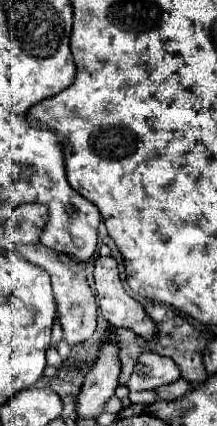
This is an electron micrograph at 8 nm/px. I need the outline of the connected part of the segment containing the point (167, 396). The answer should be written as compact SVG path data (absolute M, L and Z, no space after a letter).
M180 378L178 382L172 382L172 384L168 384L168 386L160 386L160 388L154 390L154 392L156 392L158 398L162 398L162 400L176 400L176 398L182 398L182 394L188 392L188 390L190 390L190 384Z

